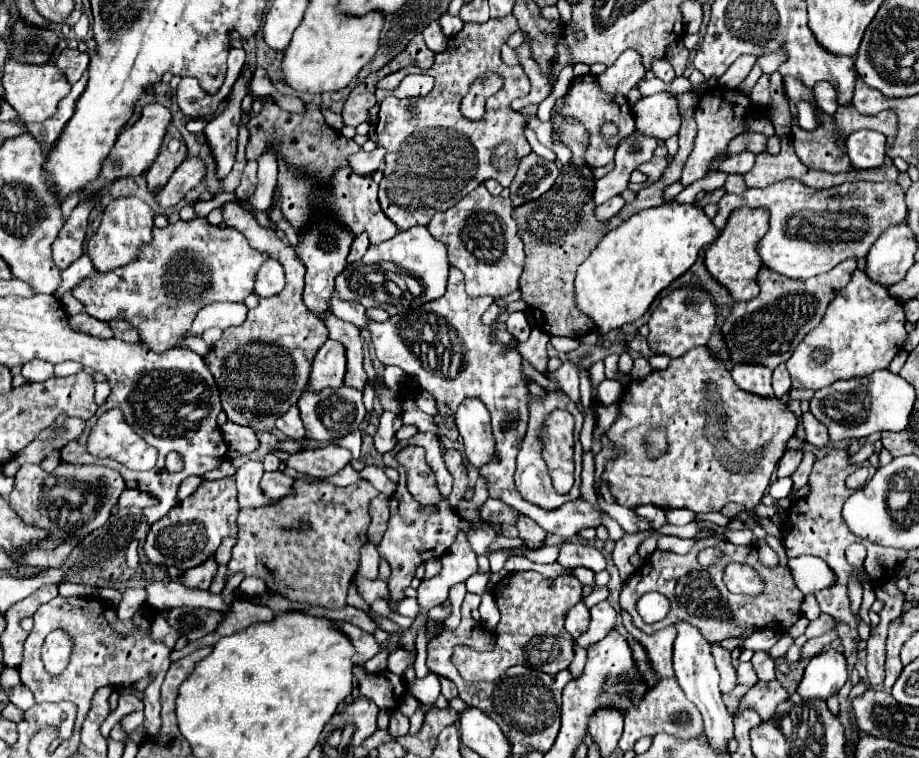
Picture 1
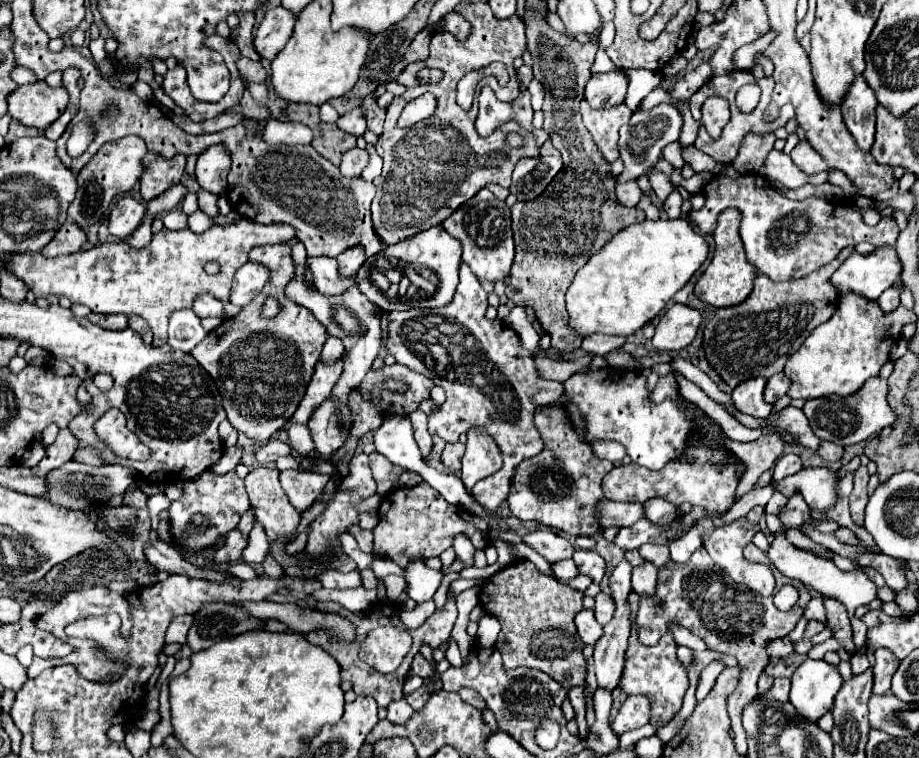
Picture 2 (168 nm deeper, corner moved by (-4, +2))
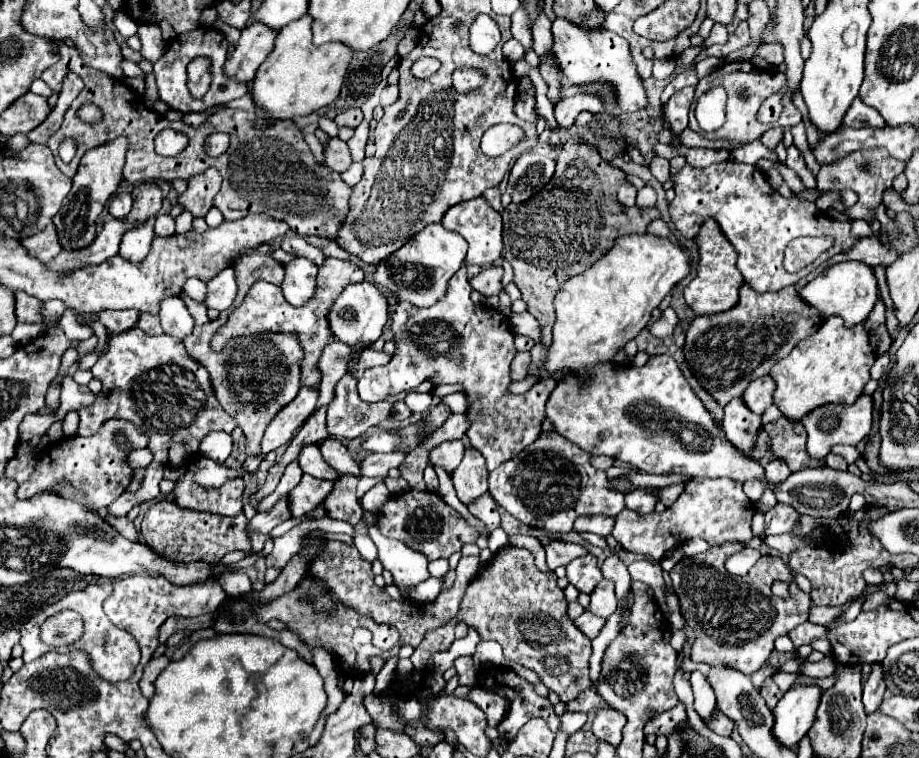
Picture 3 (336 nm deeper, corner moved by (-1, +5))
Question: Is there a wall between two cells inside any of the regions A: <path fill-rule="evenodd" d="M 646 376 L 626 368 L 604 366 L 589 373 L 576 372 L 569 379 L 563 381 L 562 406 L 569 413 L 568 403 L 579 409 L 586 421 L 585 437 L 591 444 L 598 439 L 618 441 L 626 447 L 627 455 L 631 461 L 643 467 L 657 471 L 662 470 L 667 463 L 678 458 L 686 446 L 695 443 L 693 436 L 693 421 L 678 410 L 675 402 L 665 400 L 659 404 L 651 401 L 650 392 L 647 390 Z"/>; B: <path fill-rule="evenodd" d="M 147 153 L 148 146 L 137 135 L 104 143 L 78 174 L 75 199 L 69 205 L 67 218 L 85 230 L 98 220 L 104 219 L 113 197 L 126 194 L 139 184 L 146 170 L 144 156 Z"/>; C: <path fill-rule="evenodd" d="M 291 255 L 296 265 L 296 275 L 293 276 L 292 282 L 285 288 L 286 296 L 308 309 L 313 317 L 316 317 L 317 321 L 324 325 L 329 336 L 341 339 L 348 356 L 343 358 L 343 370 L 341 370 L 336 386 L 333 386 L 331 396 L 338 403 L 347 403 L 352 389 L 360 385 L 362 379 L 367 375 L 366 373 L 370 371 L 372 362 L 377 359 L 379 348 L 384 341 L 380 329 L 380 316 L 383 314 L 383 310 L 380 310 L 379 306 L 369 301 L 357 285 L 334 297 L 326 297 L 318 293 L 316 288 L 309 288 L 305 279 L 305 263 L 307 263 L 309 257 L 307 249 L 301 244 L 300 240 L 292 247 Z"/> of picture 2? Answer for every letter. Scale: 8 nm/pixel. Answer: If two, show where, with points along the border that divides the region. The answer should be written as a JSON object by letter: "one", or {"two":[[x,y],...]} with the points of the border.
{"A":"one","B":"one","C":"one"}

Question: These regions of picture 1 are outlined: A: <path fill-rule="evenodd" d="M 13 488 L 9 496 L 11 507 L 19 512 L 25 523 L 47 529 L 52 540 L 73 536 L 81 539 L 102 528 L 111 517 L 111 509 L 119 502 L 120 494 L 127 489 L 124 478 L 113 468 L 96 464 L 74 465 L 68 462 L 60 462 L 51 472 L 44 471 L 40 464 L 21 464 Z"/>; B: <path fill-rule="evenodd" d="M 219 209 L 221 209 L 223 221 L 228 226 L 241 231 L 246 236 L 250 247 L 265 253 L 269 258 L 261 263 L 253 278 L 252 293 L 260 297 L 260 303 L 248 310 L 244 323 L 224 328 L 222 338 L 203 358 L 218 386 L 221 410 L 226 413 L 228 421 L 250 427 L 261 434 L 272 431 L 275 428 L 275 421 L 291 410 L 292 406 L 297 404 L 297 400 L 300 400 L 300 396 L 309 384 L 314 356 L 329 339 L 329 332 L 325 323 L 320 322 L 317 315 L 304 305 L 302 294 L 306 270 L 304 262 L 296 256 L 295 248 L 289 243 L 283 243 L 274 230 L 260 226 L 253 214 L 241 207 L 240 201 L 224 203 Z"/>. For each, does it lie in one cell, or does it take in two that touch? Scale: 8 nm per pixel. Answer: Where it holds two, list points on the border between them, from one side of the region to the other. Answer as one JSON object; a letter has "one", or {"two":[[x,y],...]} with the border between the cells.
{"A":"one","B":{"two":[[269,258],[273,258],[281,266],[284,274],[284,286],[277,293],[260,298]]}}

